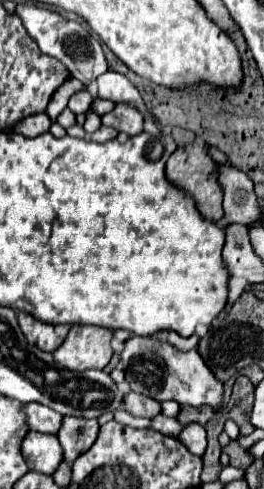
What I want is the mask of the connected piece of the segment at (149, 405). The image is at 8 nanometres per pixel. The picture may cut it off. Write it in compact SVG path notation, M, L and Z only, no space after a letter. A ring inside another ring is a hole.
M129 391L125 395L123 409L127 413L135 415L135 417L147 417L147 419L151 419L151 417L155 417L161 411L161 405L159 405L159 401L153 401L151 397L145 397L143 393Z

